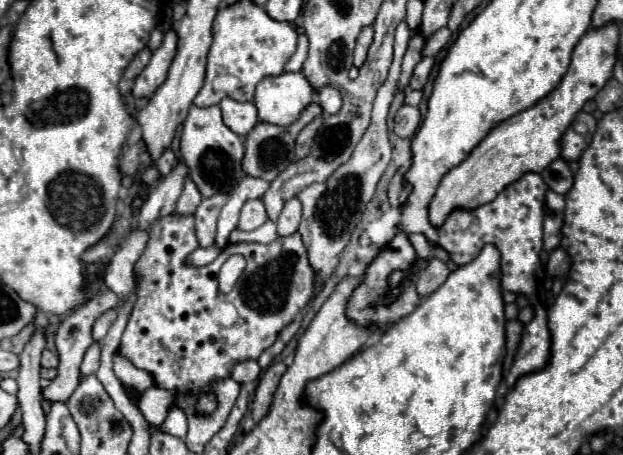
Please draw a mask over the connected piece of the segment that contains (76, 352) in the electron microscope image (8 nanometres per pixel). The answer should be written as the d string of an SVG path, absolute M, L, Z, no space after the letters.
M100 287L100 291L94 295L94 297L90 297L84 305L80 305L72 315L68 315L62 323L60 323L60 327L58 327L58 331L56 331L56 347L58 347L58 355L60 355L60 365L58 365L58 377L48 385L48 387L44 387L42 389L42 397L44 399L48 399L48 401L52 401L52 403L66 403L68 399L70 399L70 395L74 393L74 389L76 389L76 385L80 383L80 363L82 363L82 357L84 357L84 353L86 353L86 349L92 345L92 325L94 325L94 321L104 313L104 311L108 311L108 309L112 309L112 307L122 307L122 303L124 303L124 299L122 297L118 297L116 293L112 293L112 291L108 291L108 287Z

